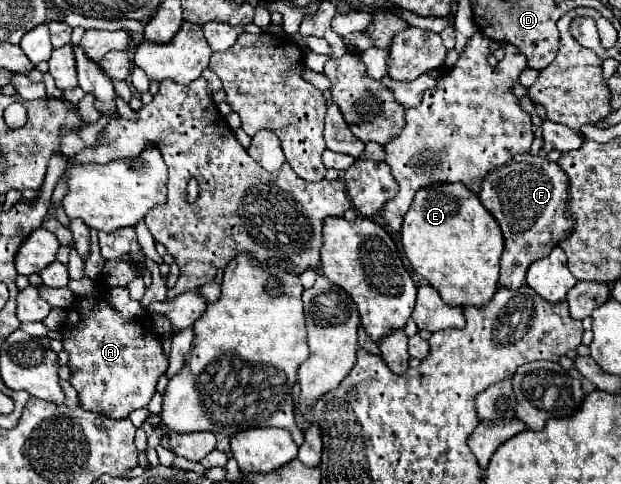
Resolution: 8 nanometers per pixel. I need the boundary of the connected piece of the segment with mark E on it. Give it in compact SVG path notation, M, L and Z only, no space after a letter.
M441 184L441 186L427 186L421 188L405 218L401 228L401 242L403 250L413 266L415 272L419 272L449 306L485 306L493 294L497 292L499 282L499 256L503 250L503 234L497 226L497 220L481 206L481 200L477 194L473 194L469 188L457 184Z

